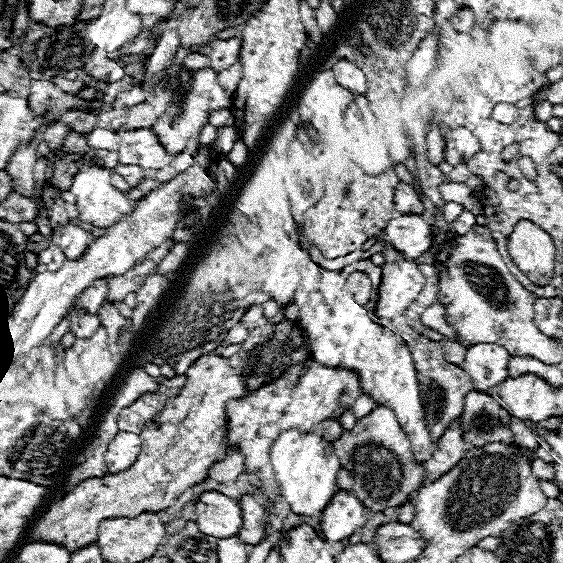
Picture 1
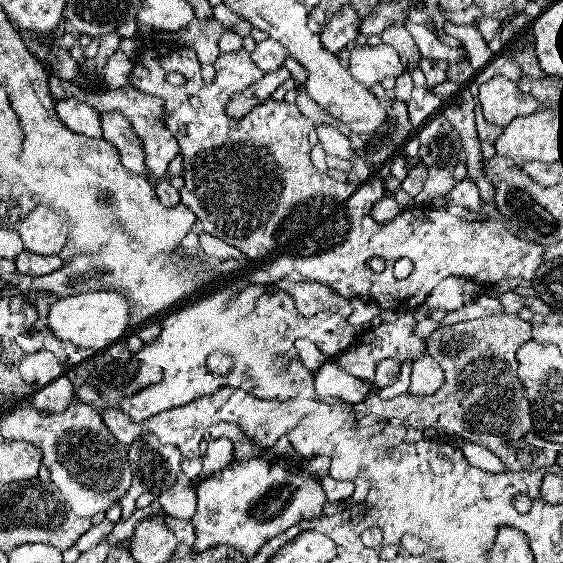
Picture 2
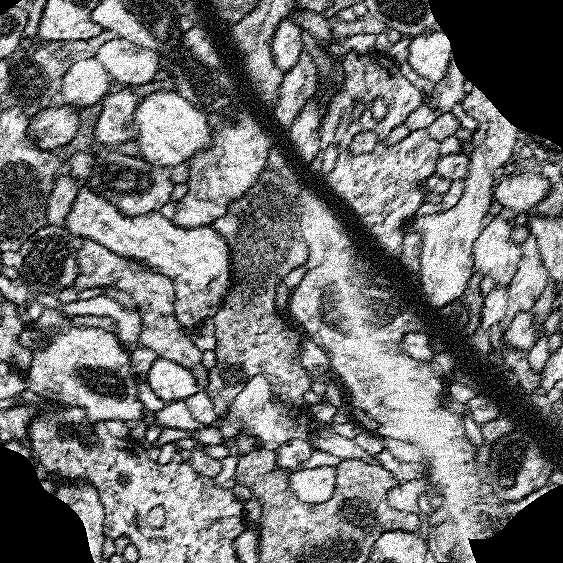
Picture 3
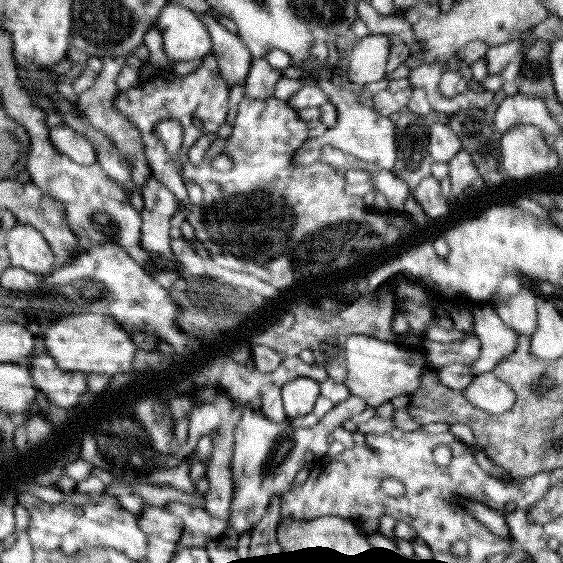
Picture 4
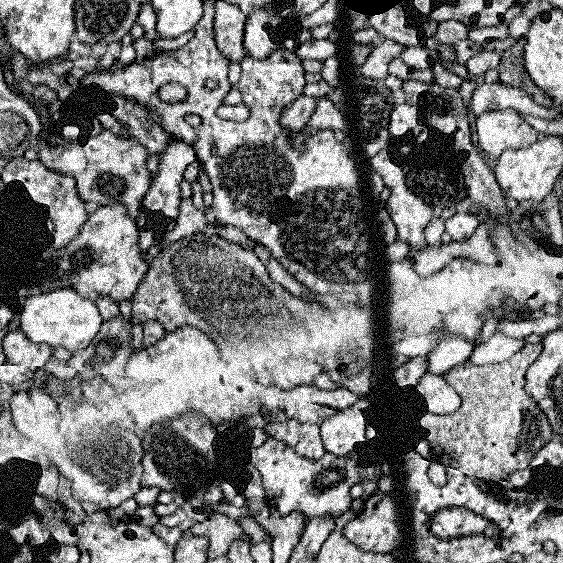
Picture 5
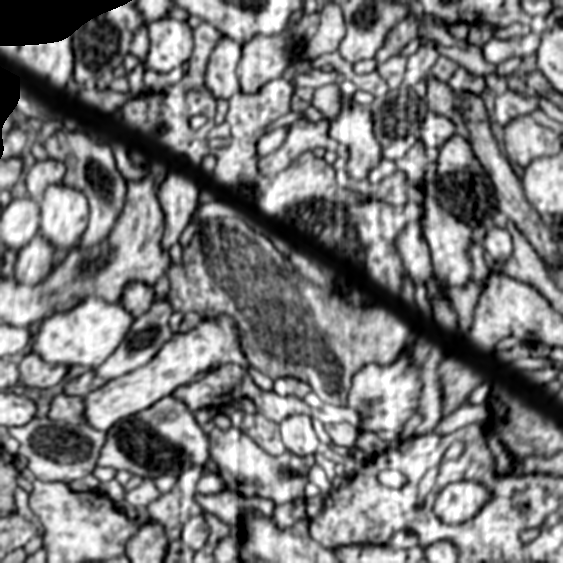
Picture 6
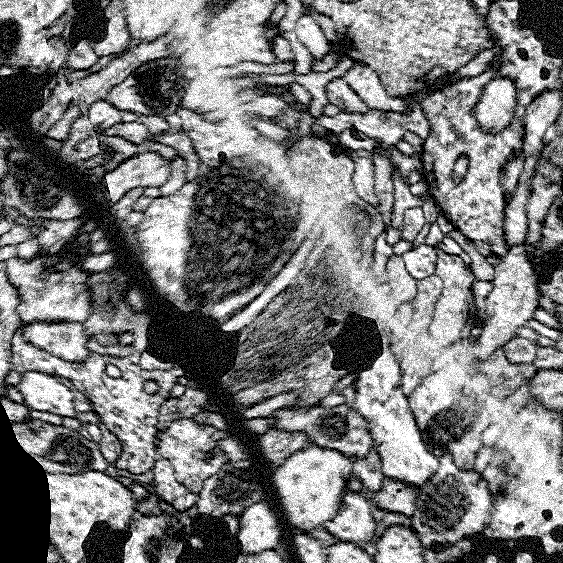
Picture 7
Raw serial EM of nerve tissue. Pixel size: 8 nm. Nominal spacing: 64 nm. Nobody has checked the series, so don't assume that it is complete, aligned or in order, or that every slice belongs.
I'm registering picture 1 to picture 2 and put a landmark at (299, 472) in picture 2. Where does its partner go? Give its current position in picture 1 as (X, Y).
(447, 251)

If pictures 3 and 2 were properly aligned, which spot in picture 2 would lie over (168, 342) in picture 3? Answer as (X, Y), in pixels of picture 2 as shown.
(278, 416)

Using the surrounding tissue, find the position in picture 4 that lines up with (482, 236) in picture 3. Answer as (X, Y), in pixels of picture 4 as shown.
(375, 108)

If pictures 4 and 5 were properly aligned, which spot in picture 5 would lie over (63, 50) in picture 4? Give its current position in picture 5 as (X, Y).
(66, 39)

